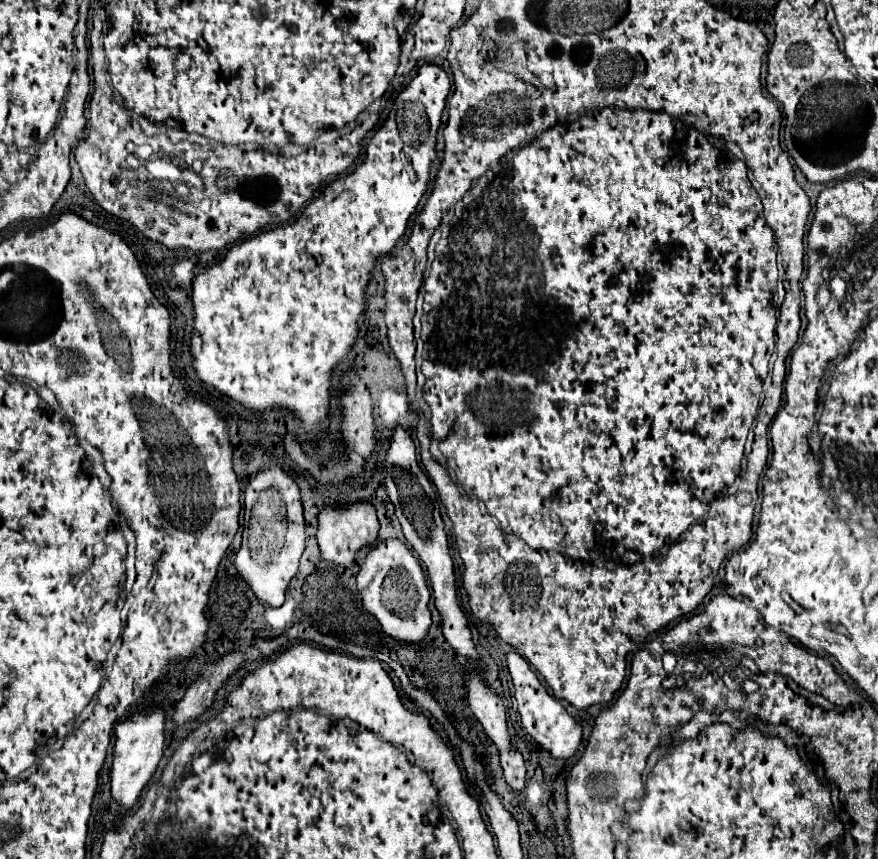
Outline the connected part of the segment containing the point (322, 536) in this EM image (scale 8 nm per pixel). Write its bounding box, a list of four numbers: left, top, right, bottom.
[316,502,380,568]

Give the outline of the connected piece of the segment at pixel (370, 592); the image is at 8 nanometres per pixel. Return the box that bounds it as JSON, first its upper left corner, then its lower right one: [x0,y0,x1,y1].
[358,538,432,646]

